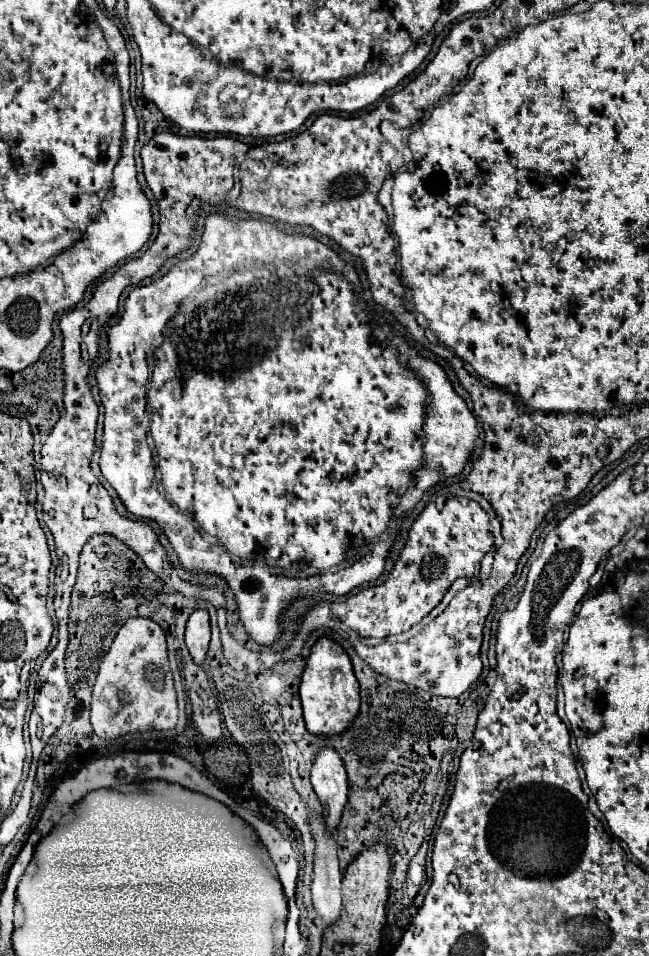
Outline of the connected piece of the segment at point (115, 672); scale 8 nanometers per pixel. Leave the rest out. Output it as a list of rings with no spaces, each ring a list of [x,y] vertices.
[[[130,618],[116,634],[110,652],[104,656],[92,692],[92,726],[104,740],[130,732],[172,730],[178,722],[176,690],[168,666],[166,636],[148,618]]]

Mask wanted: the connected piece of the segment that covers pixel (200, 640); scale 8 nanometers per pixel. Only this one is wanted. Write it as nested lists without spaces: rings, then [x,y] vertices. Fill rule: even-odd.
[[[196,610],[186,622],[186,646],[196,664],[202,664],[210,642],[210,620],[206,610]]]

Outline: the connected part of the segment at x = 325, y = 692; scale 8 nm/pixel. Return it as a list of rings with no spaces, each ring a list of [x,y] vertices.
[[[320,638],[308,656],[302,684],[300,684],[300,698],[304,708],[306,730],[316,736],[336,736],[348,730],[348,726],[356,720],[360,712],[360,692],[358,680],[352,670],[352,662],[348,654],[330,638]]]

